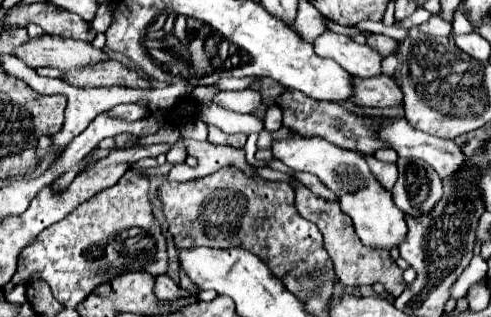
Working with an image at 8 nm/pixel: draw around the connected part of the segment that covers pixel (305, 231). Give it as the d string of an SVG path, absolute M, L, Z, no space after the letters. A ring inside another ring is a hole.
M223 167L209 177L189 183L167 183L161 191L169 233L177 247L241 247L255 253L283 285L301 301L313 297L317 281L305 283L309 271L323 271L333 279L333 263L323 251L319 229L295 209L295 191L289 183L251 179L237 167Z

